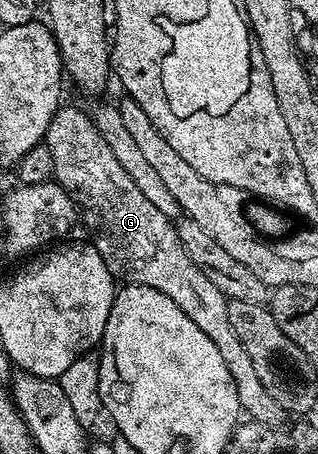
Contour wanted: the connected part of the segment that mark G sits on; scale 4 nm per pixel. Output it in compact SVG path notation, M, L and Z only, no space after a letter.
M63 104L56 115L52 115L52 123L48 123L44 143L48 151L52 151L53 180L73 195L81 224L90 228L94 250L104 258L112 276L119 282L152 287L160 291L160 295L168 295L168 299L172 299L172 303L176 303L176 307L180 307L180 311L216 343L236 383L242 413L251 421L277 426L277 421L284 417L284 410L268 391L264 391L264 383L260 383L256 367L252 367L252 358L240 339L236 339L236 331L232 331L232 323L228 323L227 297L211 283L204 271L200 271L200 267L196 267L196 263L192 263L192 259L188 259L175 222L157 209L136 188L136 183L132 183L128 171L124 171L116 155L112 155L104 135L96 131L93 116L87 110L85 113L74 105Z

